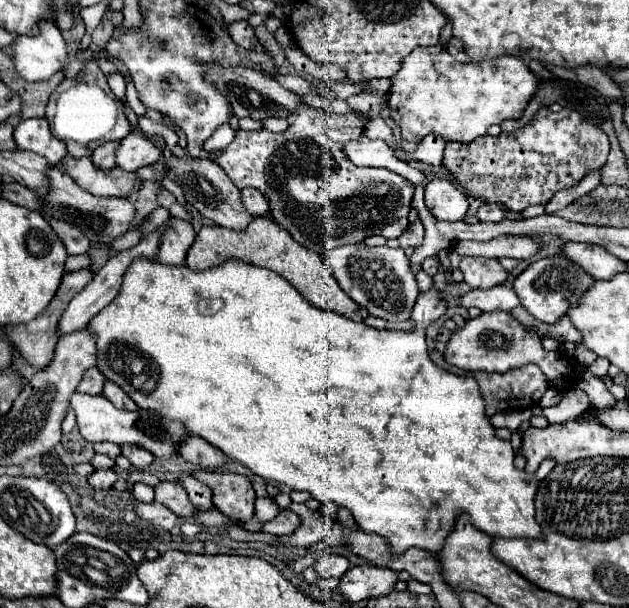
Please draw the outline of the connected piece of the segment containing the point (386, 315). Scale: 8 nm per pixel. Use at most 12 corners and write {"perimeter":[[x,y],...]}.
{"perimeter":[[335,247],[325,265],[371,315],[407,321],[417,279],[403,249]]}

